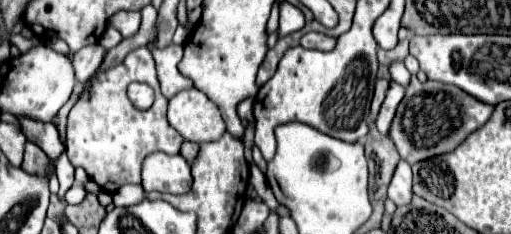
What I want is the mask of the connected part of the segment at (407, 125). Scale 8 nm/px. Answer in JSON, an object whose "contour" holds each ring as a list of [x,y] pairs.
{"contour":[[[411,77],[407,93],[399,103],[397,115],[393,119],[389,137],[393,139],[401,159],[415,165],[427,157],[437,157],[457,149],[475,129],[489,121],[493,109],[495,105],[475,99],[455,85],[445,85],[439,81],[421,83],[417,77]]]}

